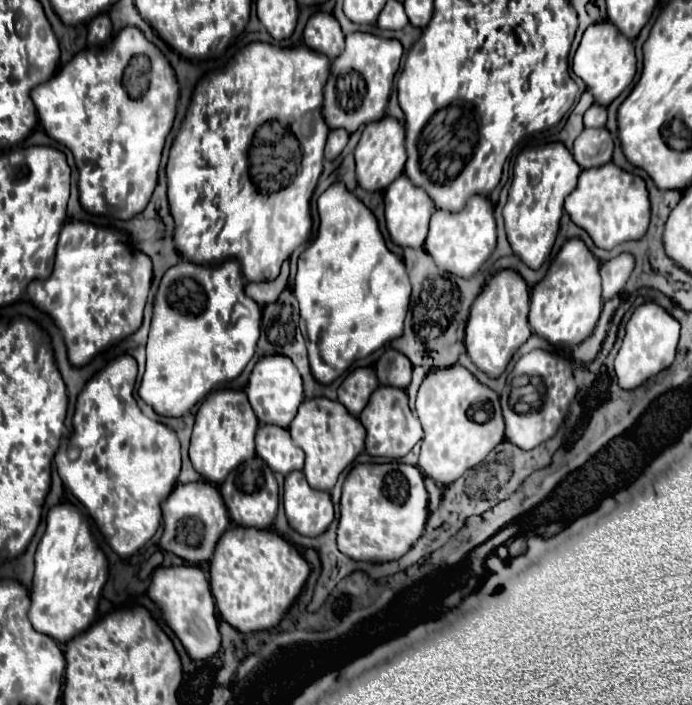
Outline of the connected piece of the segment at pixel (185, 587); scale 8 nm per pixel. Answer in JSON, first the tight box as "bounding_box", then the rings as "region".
{"bounding_box":[147,564,221,662],"region":[[[185,564],[185,566],[157,568],[153,572],[153,580],[151,580],[147,594],[161,610],[161,616],[167,622],[167,626],[181,640],[191,660],[195,662],[207,660],[219,652],[221,634],[219,634],[219,622],[215,614],[215,602],[209,590],[209,582],[199,566]]]}

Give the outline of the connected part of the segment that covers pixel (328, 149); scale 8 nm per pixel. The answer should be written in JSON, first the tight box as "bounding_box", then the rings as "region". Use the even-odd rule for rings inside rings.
{"bounding_box":[325,128,349,160],"region":[[[341,128],[339,130],[331,130],[329,138],[327,138],[327,146],[325,146],[325,158],[327,160],[335,160],[343,152],[347,142],[349,142],[349,134],[345,130],[341,130]]]}

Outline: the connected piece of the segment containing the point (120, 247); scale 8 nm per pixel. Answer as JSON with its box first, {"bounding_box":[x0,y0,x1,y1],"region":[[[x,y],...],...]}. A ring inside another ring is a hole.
{"bounding_box":[27,222,153,368],"region":[[[69,222],[65,226],[67,228],[61,230],[61,238],[57,244],[57,258],[55,258],[55,268],[51,276],[47,280],[33,280],[27,288],[27,294],[33,306],[49,314],[55,326],[61,330],[71,366],[81,368],[89,364],[91,358],[99,350],[103,350],[109,342],[113,340],[121,342],[141,326],[143,308],[149,296],[153,272],[151,272],[149,256],[137,250],[131,250],[119,232],[97,228],[89,222]]]}

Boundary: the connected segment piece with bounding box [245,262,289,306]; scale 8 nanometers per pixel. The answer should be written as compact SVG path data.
M289 262L283 264L281 268L281 274L271 280L271 282L249 282L245 286L245 292L249 294L249 298L253 298L259 306L265 306L265 304L271 304L279 298L279 294L285 290L287 286L287 280L289 280Z

